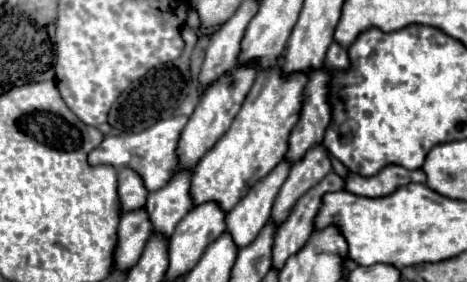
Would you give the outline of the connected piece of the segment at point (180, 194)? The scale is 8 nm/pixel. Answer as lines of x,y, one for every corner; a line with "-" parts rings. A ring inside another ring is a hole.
180,171
164,189
148,195
146,211
152,221
152,231
164,239
170,239
176,225
192,209
192,199
188,197
188,177
190,171

